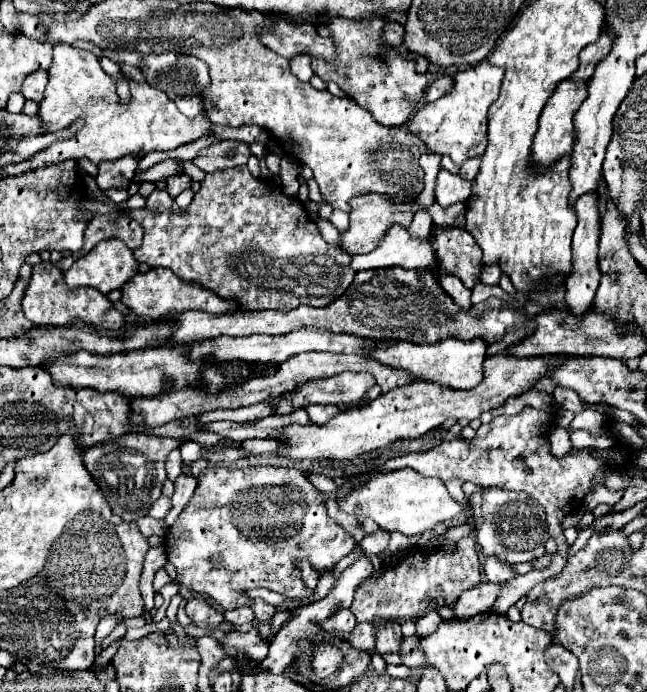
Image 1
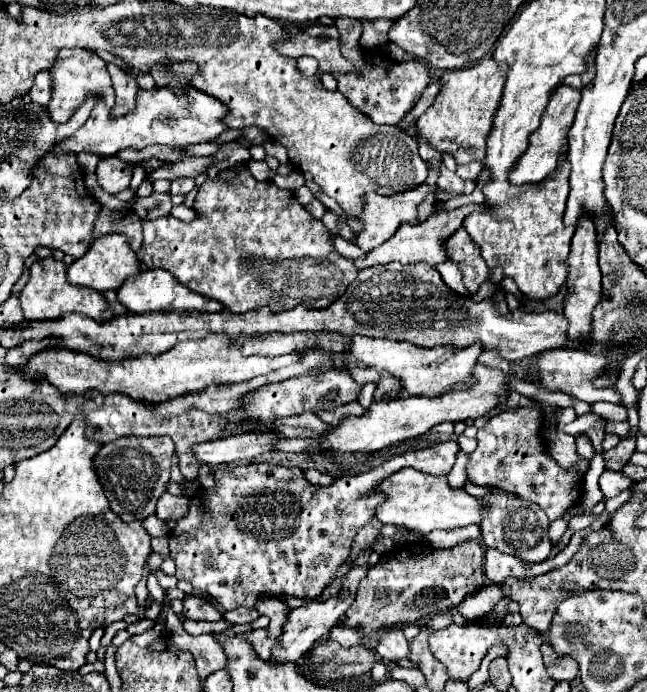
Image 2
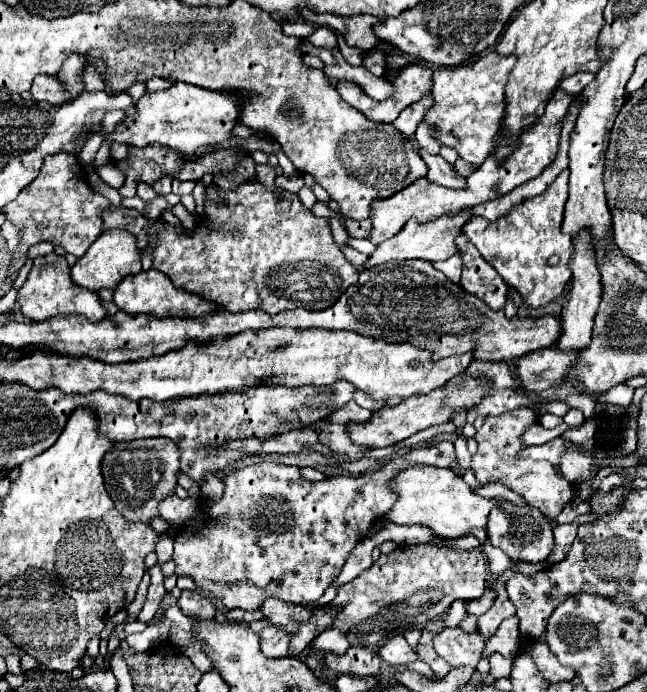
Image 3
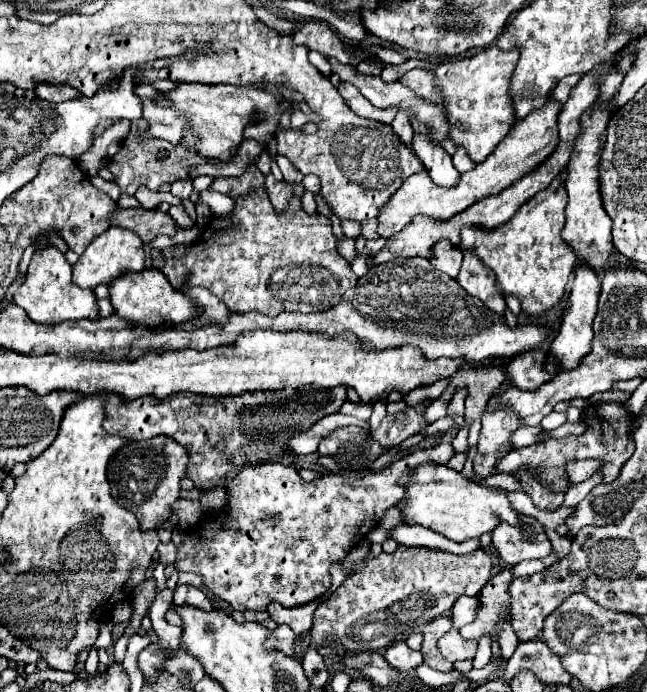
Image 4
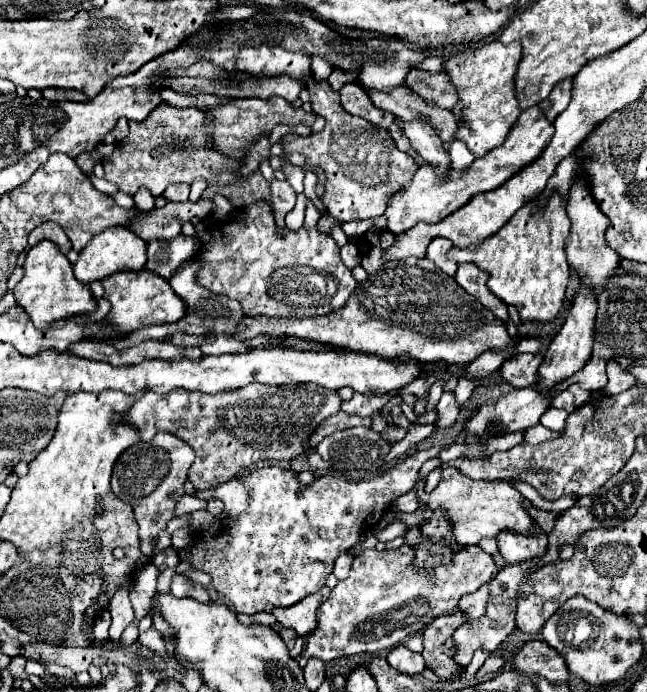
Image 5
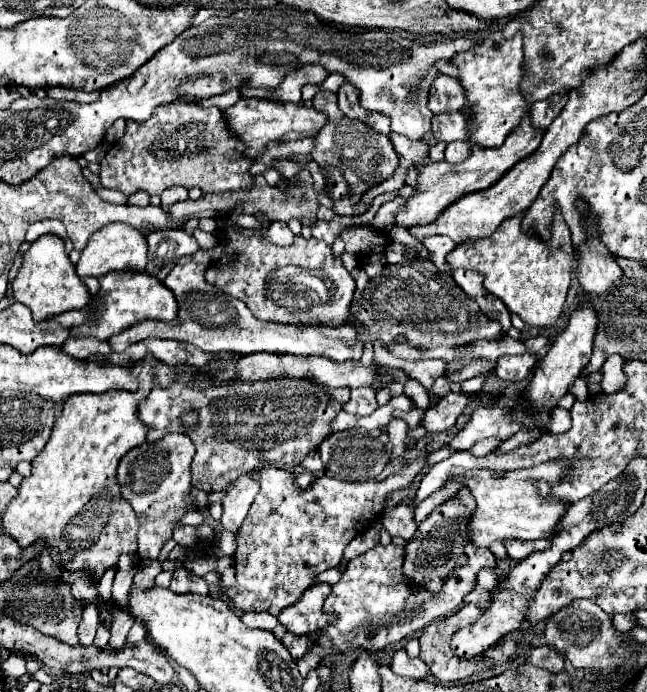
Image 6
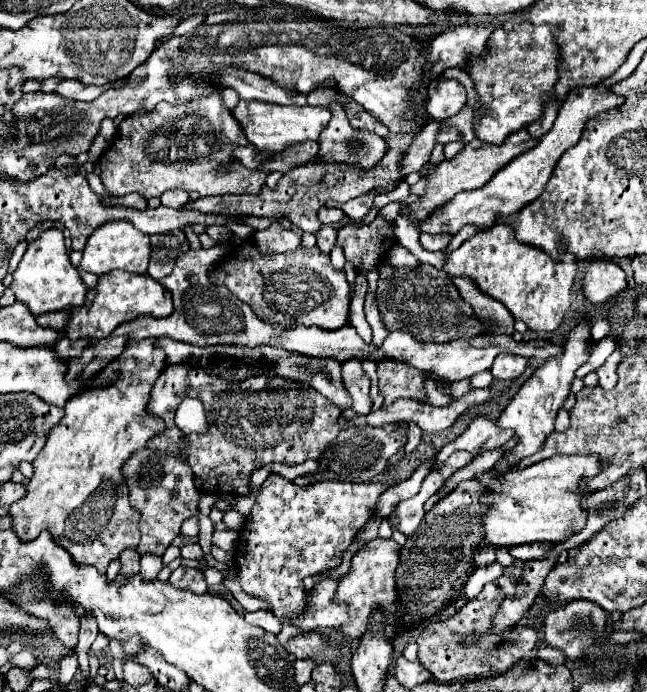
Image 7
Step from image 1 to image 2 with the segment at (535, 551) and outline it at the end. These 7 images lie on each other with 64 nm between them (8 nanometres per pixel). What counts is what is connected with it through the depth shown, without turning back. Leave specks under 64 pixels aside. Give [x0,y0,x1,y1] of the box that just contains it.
[480,490,552,562]

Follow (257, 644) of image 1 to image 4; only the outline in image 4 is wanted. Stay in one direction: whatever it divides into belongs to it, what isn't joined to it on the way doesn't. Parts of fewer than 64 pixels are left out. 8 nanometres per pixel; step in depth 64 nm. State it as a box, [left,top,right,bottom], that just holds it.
[264,626,296,656]

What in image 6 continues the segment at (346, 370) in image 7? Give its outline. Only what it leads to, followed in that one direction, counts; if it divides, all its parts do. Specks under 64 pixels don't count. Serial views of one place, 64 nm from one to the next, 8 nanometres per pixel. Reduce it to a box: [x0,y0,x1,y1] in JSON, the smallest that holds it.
[342,388,378,416]

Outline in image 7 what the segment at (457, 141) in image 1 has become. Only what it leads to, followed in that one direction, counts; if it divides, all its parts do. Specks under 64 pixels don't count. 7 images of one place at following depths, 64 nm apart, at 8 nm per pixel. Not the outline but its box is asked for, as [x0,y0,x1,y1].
[466,24,558,144]

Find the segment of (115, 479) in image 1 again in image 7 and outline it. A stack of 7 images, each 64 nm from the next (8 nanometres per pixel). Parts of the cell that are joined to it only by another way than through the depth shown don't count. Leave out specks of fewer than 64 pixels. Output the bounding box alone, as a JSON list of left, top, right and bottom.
[122,442,200,556]

